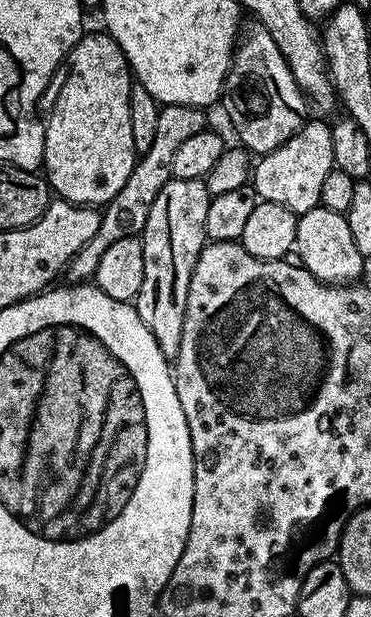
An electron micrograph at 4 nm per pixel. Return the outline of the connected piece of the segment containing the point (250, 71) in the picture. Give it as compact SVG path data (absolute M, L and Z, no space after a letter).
M254 26L238 41L231 57L231 71L223 83L221 108L227 111L235 132L239 135L238 143L248 153L256 157L266 152L277 150L309 119L309 101L297 86L297 78L289 70L289 62L285 62L285 54L277 50L277 42L273 42L273 34L262 26Z

